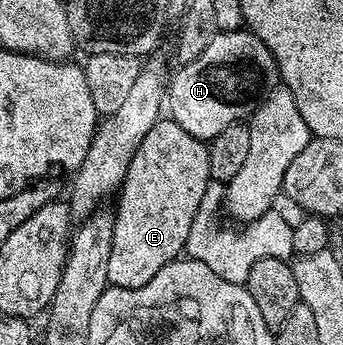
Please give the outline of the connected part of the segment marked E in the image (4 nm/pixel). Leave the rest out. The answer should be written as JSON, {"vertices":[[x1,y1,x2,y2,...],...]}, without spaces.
{"vertices":[[161,119,146,131,146,139,138,143,138,151,134,151,134,159,130,159,130,167,126,171,126,179,120,184,118,198,120,202,114,208,114,243,110,247,110,263,108,264,109,286,117,285,127,289,137,289,166,263,177,260,185,252,190,225,194,221,194,213,198,209,206,185,212,179,210,175,210,159,208,147,194,135,189,135,183,127,178,127,171,119]]}

